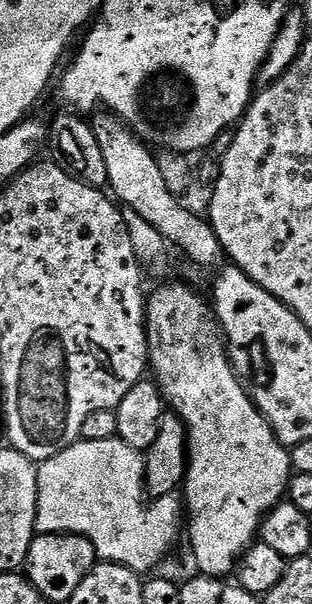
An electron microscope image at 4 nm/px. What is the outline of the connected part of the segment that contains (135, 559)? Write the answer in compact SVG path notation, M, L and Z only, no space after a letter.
M82 439L70 445L65 451L61 451L57 455L53 455L49 460L42 462L39 468L39 498L37 499L36 511L36 530L39 533L76 533L82 537L88 537L95 548L95 556L100 562L112 561L118 565L129 567L134 573L140 575L147 575L156 568L161 561L168 556L167 552L171 549L171 544L175 541L175 536L179 533L179 509L181 513L181 501L175 495L163 495L158 498L159 501L155 505L155 510L151 510L147 506L149 494L143 483L143 462L145 460L144 454L126 445L120 439L114 441L84 441Z

